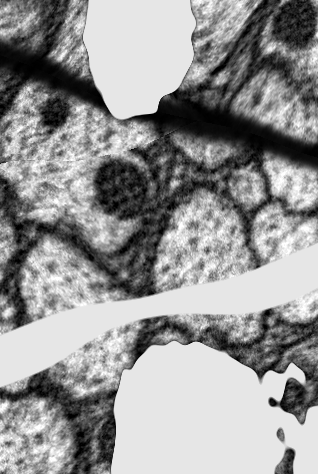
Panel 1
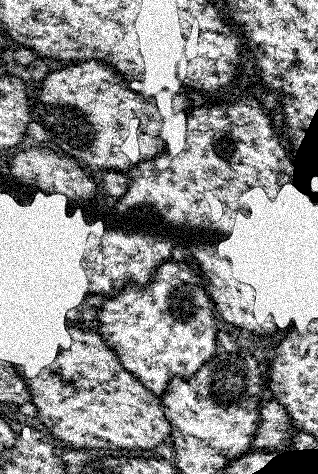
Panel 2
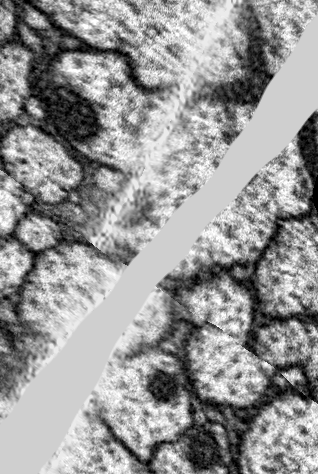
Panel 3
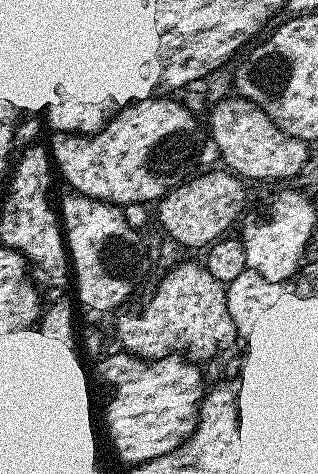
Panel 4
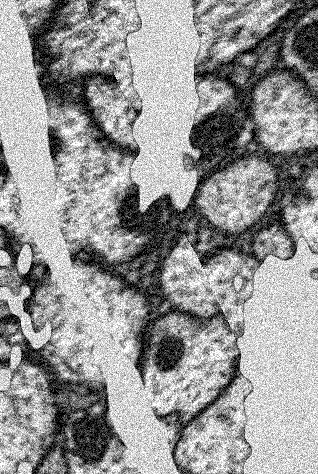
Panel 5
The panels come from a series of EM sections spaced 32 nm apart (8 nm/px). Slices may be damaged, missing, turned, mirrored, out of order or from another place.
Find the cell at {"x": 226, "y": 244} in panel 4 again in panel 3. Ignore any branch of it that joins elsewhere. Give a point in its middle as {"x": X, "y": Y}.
{"x": 36, "y": 232}

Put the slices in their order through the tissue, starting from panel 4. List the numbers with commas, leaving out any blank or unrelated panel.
4, 5, 1, 2, 3

